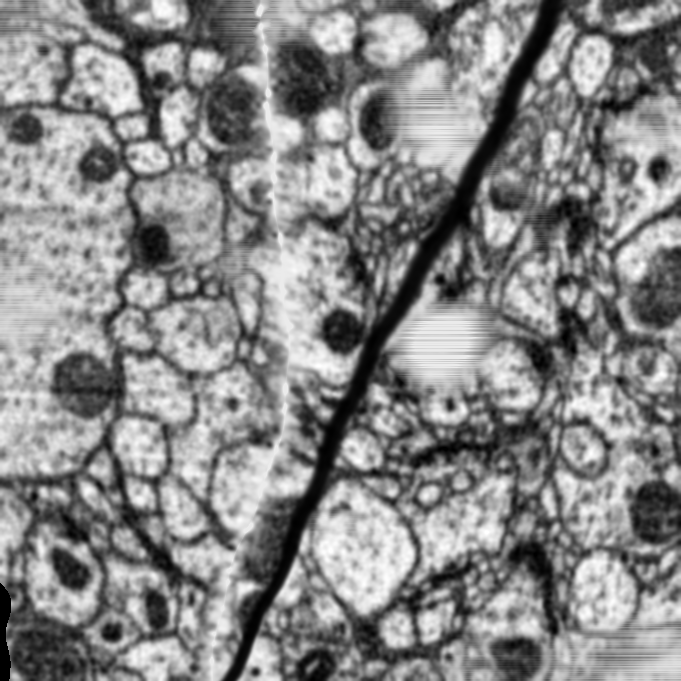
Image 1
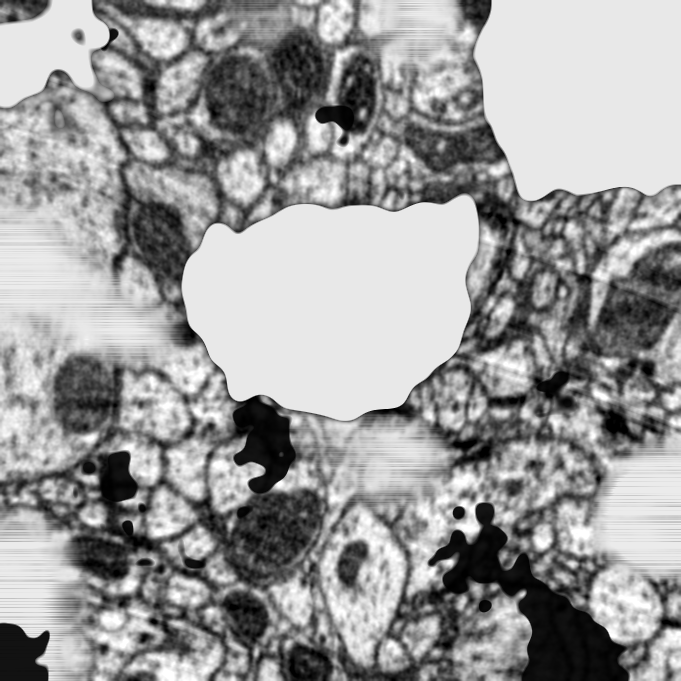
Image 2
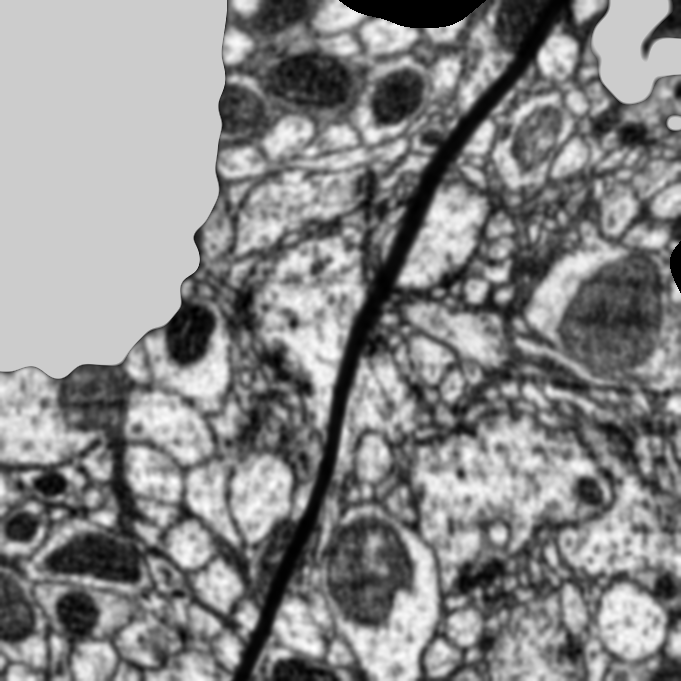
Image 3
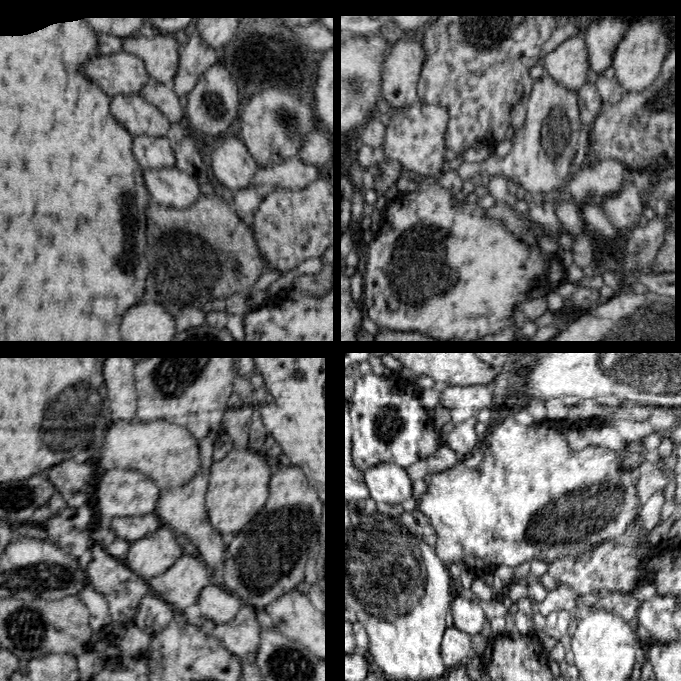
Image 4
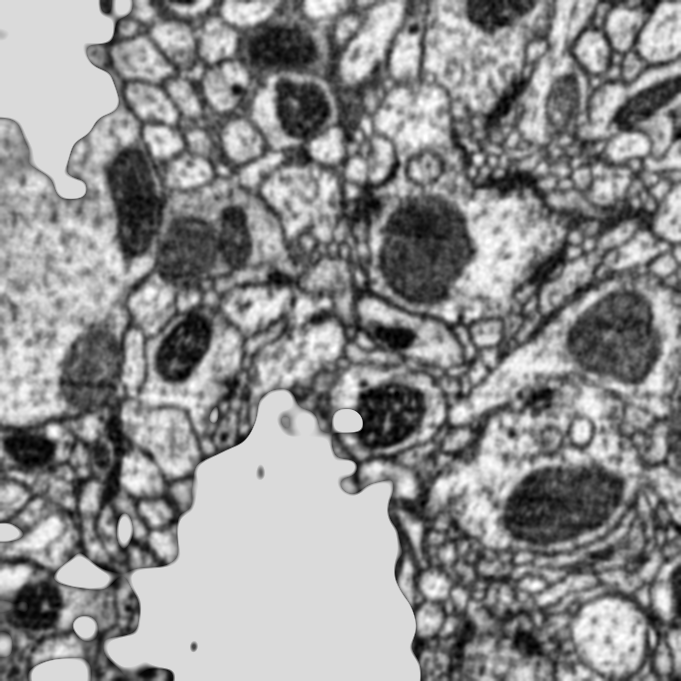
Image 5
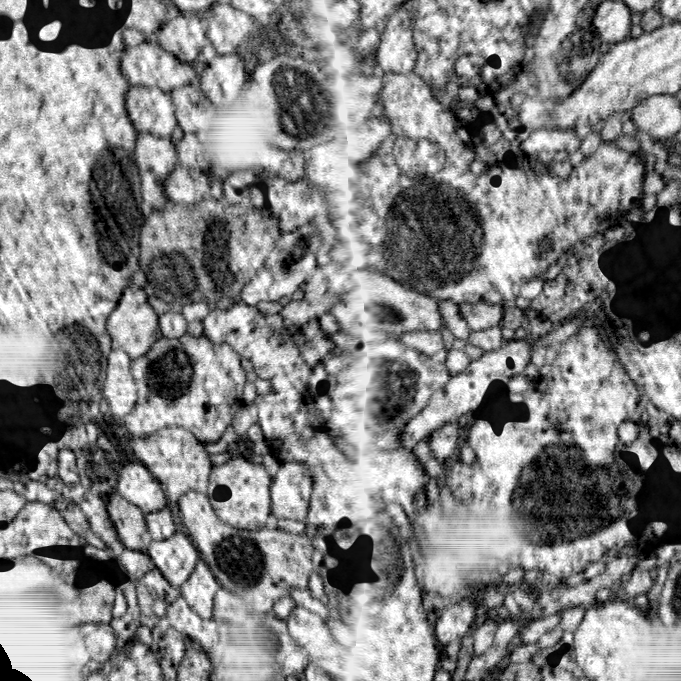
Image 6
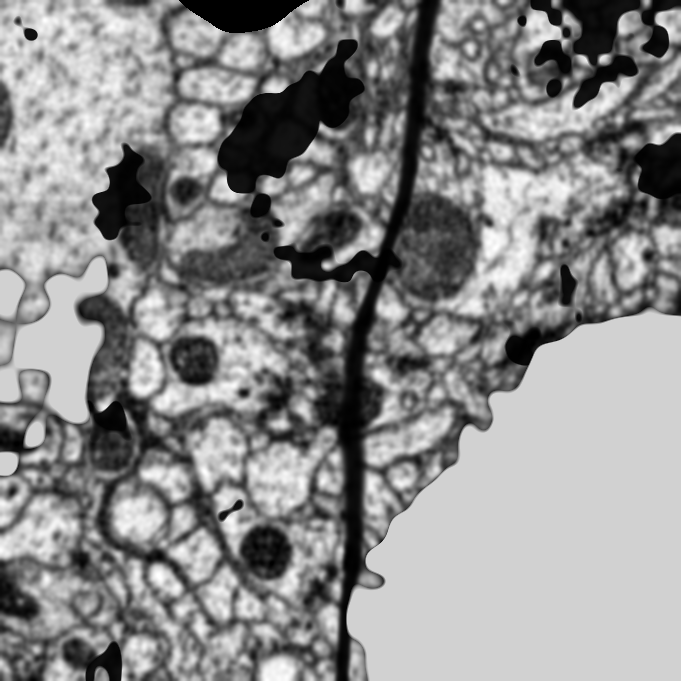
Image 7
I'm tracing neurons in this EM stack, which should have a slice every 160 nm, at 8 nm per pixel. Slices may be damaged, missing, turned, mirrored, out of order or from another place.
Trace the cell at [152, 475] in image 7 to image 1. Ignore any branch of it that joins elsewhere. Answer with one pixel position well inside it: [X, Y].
[139, 447]

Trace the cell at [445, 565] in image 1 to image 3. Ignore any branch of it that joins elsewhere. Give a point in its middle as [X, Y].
[521, 470]

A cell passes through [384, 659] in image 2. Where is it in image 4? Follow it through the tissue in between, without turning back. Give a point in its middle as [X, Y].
[454, 645]

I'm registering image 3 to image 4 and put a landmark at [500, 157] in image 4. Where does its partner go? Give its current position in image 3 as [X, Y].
[491, 129]

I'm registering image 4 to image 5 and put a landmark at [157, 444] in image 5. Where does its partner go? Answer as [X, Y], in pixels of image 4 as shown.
[153, 468]

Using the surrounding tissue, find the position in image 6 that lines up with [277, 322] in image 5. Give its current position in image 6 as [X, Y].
[268, 338]

